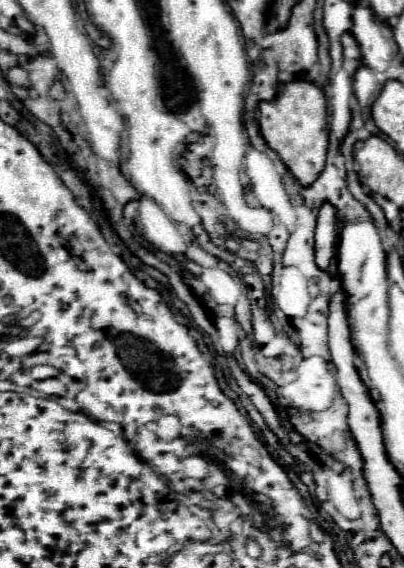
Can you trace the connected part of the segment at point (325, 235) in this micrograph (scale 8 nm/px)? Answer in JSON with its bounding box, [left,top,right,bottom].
[315,202,337,274]

